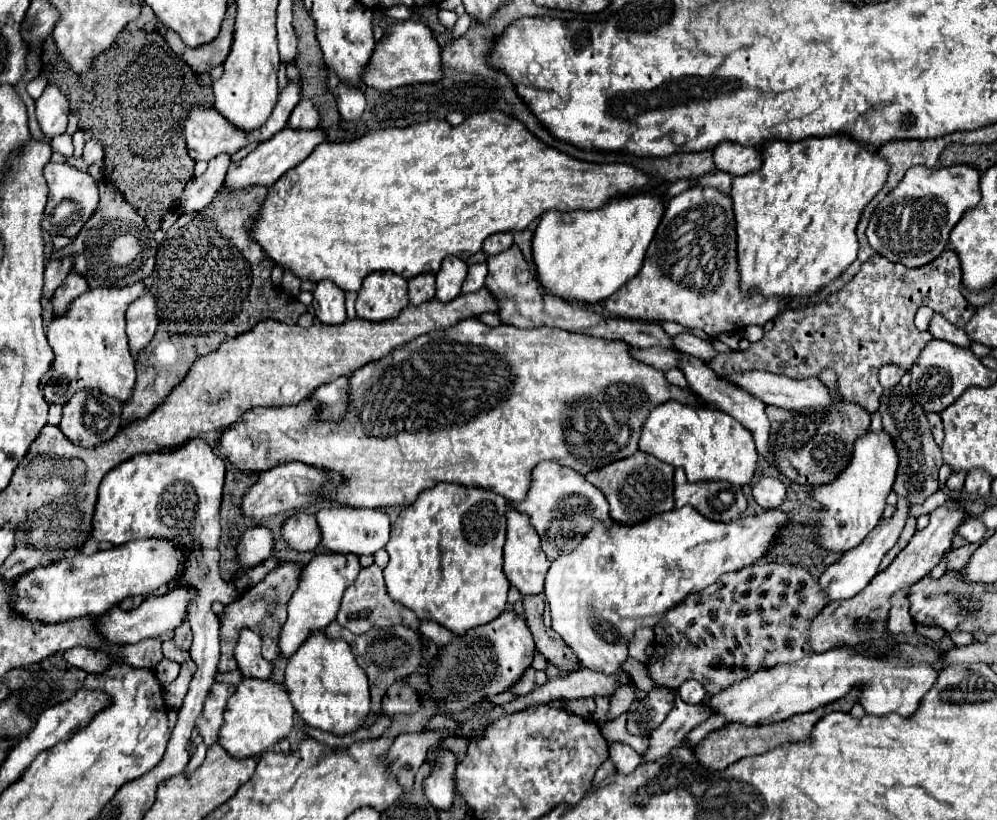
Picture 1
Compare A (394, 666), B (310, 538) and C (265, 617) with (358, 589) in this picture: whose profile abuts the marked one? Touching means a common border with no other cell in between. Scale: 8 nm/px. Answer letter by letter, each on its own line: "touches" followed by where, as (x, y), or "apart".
A: touches (374, 627)
B: apart
C: apart

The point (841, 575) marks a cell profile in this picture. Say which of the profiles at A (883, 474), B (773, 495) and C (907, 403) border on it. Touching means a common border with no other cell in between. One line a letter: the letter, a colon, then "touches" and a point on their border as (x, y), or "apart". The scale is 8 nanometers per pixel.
A: touches (863, 539)
B: apart
C: touches (907, 498)

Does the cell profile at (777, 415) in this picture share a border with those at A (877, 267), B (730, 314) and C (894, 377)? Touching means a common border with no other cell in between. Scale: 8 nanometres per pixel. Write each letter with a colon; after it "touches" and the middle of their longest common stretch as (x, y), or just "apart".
A: touches (839, 391)
B: apart
C: apart

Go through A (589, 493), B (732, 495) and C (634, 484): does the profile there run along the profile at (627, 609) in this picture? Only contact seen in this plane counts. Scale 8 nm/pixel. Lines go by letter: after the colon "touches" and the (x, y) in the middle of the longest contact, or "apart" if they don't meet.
A: touches (592, 528)
B: touches (706, 516)
C: touches (643, 521)

